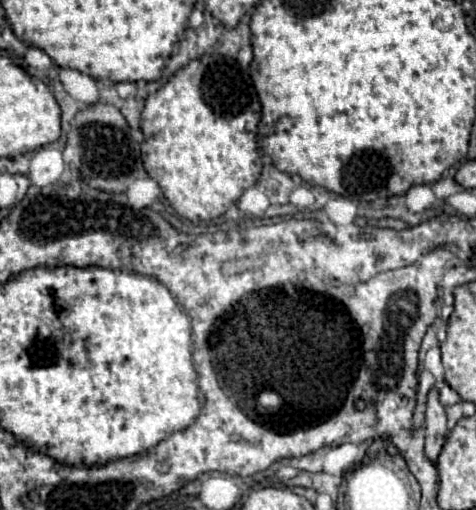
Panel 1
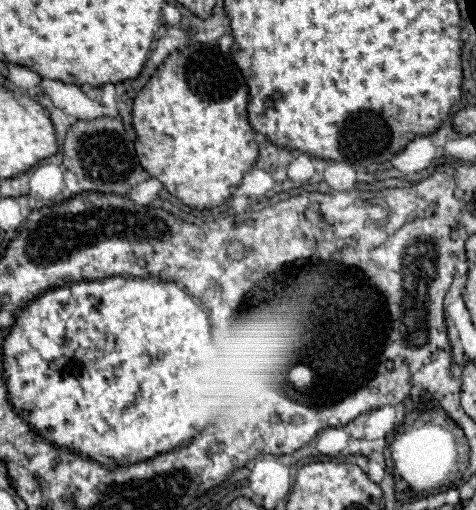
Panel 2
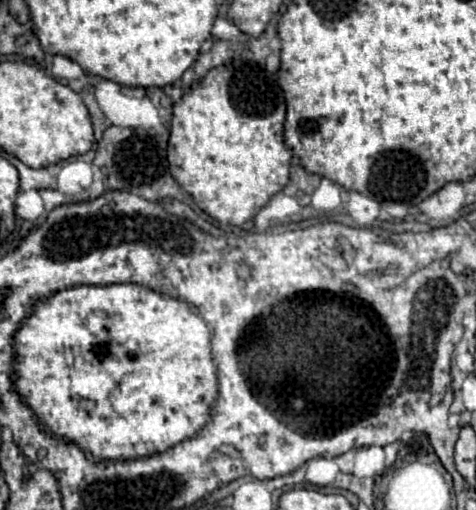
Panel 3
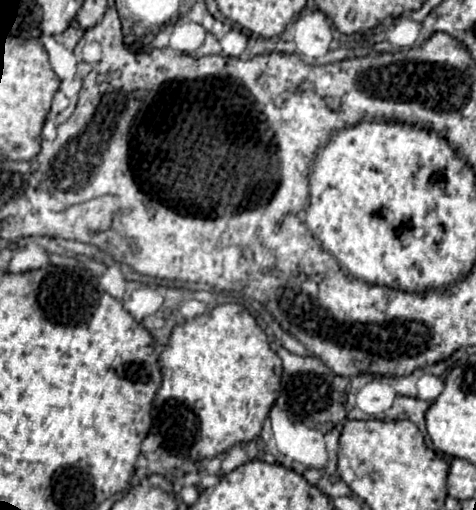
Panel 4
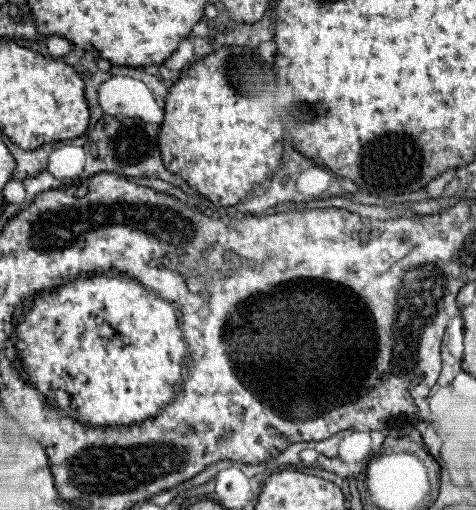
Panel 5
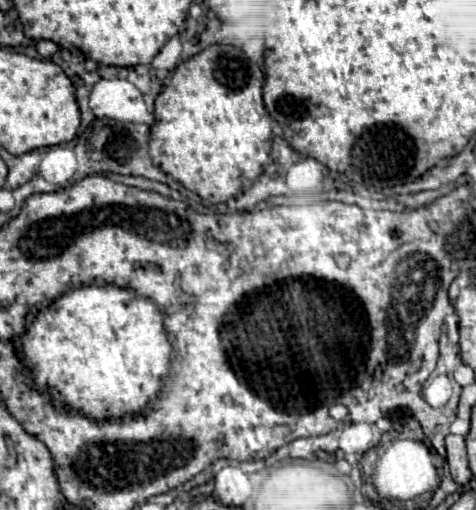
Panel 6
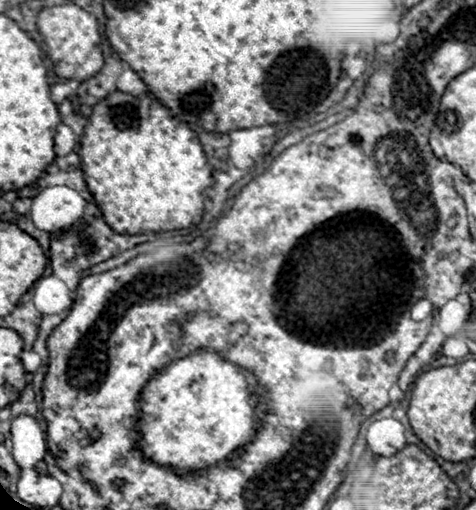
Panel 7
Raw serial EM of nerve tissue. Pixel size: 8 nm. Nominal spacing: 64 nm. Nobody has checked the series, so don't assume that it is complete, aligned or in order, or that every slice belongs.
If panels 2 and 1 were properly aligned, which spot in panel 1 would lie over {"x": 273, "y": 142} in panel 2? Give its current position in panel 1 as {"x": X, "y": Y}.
{"x": 278, "y": 164}

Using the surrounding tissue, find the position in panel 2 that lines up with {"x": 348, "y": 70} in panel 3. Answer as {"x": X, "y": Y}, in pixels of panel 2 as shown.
{"x": 303, "y": 39}

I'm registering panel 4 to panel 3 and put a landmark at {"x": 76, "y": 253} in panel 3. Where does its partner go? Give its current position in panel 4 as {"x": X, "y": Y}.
{"x": 398, "y": 328}

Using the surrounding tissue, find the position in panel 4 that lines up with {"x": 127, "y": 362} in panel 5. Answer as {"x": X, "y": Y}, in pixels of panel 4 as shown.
{"x": 376, "y": 187}

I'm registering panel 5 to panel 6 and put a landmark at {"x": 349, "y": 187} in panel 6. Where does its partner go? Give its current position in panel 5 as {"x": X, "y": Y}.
{"x": 358, "y": 193}

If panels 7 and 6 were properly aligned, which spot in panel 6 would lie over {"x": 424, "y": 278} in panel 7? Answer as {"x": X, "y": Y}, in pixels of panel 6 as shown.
{"x": 361, "y": 387}

